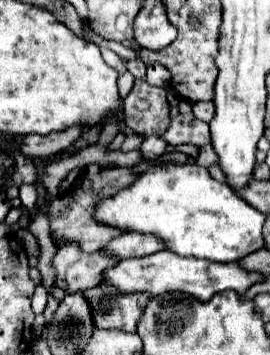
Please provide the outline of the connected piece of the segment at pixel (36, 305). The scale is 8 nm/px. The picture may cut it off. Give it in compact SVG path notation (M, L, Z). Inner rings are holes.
M42 284L36 286L35 293L32 298L32 310L35 315L42 314L46 308L48 299L47 290Z

